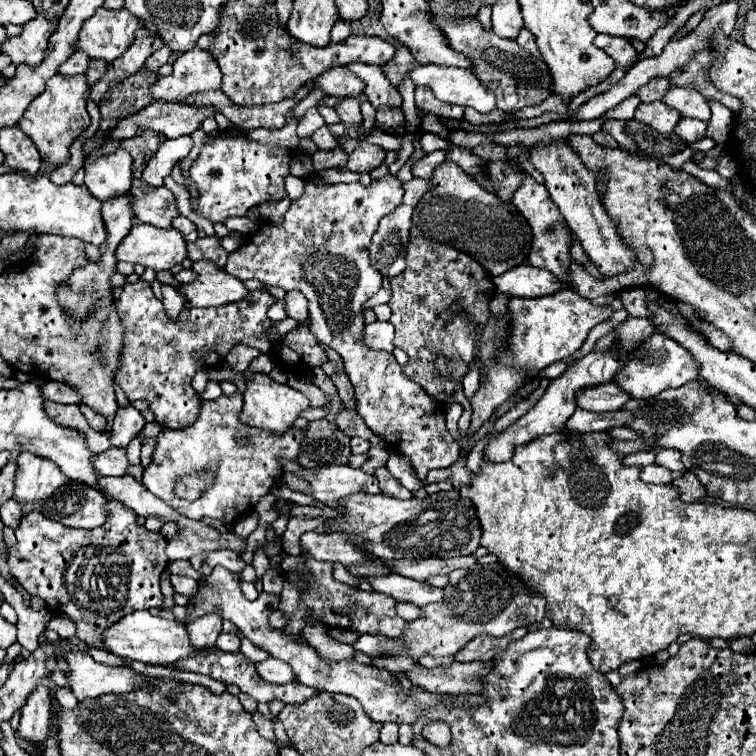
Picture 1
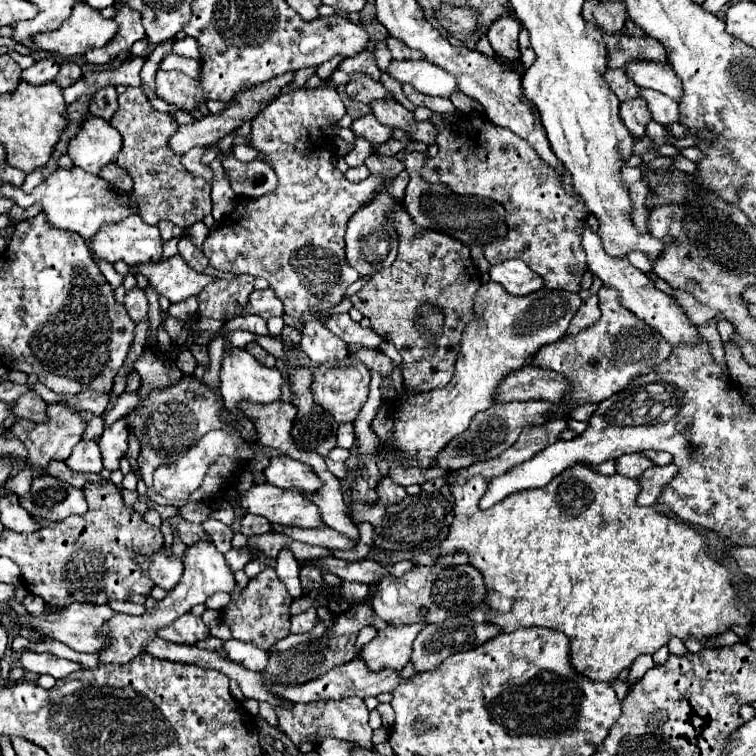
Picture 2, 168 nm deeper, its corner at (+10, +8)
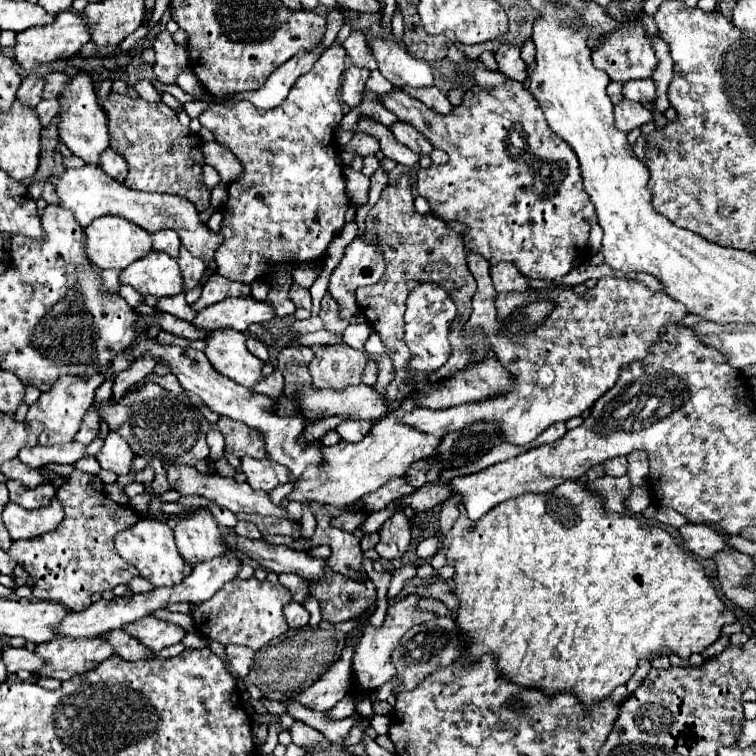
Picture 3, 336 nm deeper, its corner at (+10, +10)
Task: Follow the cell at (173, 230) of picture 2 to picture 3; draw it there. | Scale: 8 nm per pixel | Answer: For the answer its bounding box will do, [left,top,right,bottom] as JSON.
[152,230,180,256]

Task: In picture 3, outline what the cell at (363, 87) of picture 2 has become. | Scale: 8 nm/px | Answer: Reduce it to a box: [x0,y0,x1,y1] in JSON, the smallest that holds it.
[378,80,598,280]

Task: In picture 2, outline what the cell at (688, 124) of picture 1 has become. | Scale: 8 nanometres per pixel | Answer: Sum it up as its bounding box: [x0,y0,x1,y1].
[640,88,678,124]

